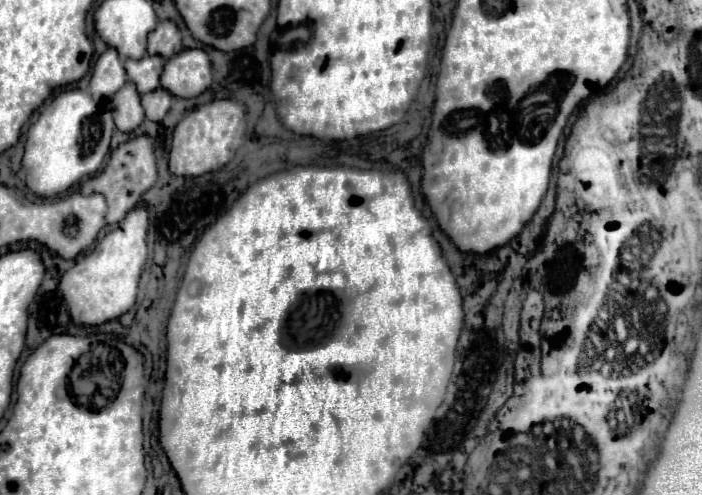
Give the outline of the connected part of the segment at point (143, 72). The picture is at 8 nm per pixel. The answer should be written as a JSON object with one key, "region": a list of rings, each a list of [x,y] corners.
{"region":[[[143,56],[141,60],[125,60],[127,80],[135,84],[139,94],[147,94],[159,88],[159,76],[165,60],[161,56]]]}

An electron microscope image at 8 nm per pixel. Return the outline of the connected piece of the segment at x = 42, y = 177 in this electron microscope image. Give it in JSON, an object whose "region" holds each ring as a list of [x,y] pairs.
{"region":[[[65,90],[39,110],[37,122],[29,126],[23,168],[27,168],[25,186],[39,198],[59,196],[77,186],[85,176],[91,178],[101,168],[111,134],[115,130],[109,102],[95,102],[89,92]]]}

